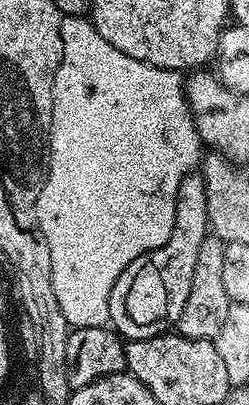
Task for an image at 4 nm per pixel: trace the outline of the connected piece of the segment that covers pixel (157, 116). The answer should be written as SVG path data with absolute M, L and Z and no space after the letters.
M62 17L61 35L63 36L63 60L55 72L53 85L53 123L49 129L47 147L47 173L45 182L37 197L37 226L41 235L47 240L47 248L51 252L51 270L55 297L62 309L63 316L70 327L103 326L109 318L109 297L121 278L121 273L132 267L138 260L144 259L150 252L159 249L171 236L175 228L177 215L177 197L185 178L194 169L196 162L203 158L203 143L197 134L197 123L193 121L193 113L189 111L189 100L185 96L185 82L176 70L164 70L158 66L147 64L143 60L135 60L127 56L127 52L119 52L115 44L107 44L103 36L94 28L88 17Z

